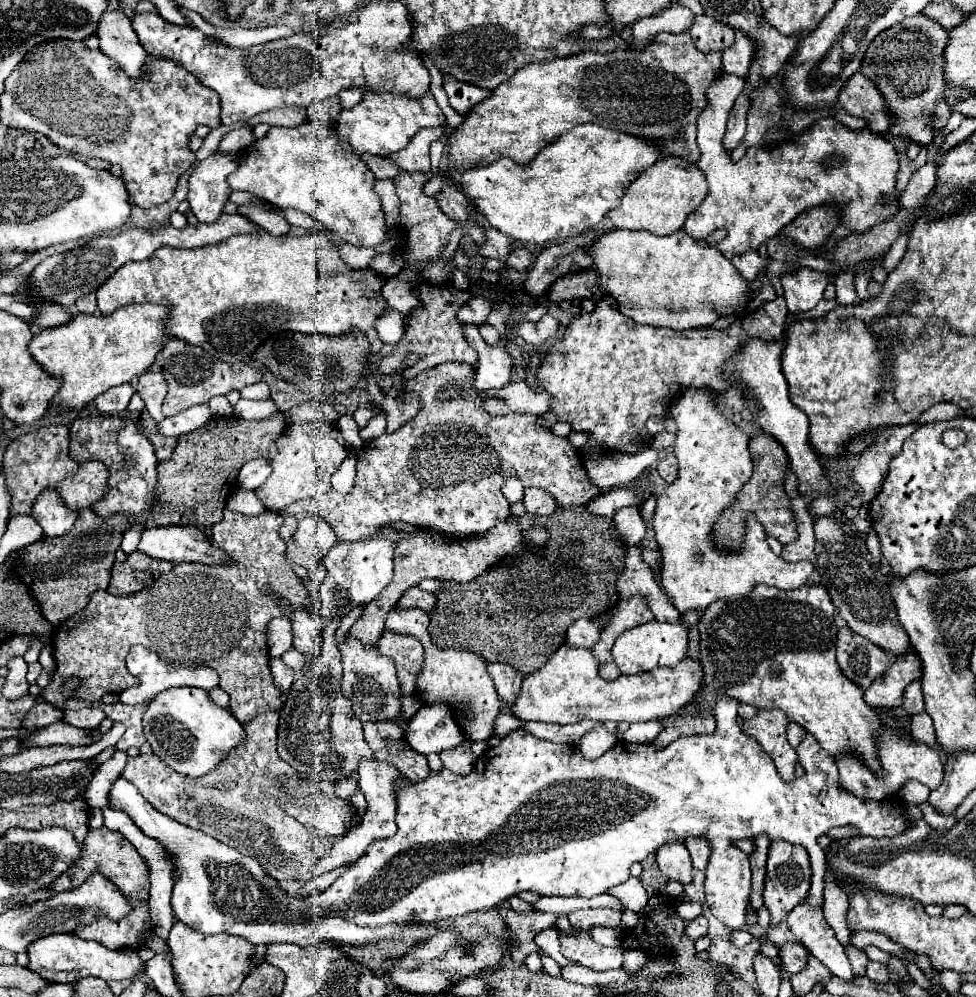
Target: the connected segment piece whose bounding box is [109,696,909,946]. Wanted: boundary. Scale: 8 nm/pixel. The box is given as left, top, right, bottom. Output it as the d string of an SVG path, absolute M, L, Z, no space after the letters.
M719 696L719 698L717 698L717 704L715 704L717 730L715 730L713 736L689 736L689 738L679 738L679 740L671 742L667 748L661 748L661 750L657 750L657 748L653 748L653 746L649 746L649 744L617 742L617 746L615 746L613 750L609 750L609 752L607 752L603 758L599 758L599 760L585 760L585 758L581 756L581 752L577 750L577 746L573 746L573 744L553 744L553 742L541 740L541 738L537 738L537 736L533 736L533 734L529 734L529 732L525 732L525 730L515 730L513 734L507 734L507 736L501 740L499 746L485 750L485 754L479 756L479 760L477 760L477 764L475 764L475 770L473 770L471 774L459 776L459 774L453 774L451 770L441 768L441 770L433 770L425 780L421 780L421 782L417 782L417 784L413 784L413 786L403 786L403 788L399 790L399 796L397 796L397 826L399 826L397 834L391 836L391 838L373 842L373 844L367 848L367 852L365 852L355 864L351 864L325 892L315 894L315 896L309 896L309 898L305 898L305 900L295 898L295 896L283 892L283 890L277 886L277 882L275 882L273 878L269 878L269 876L263 872L263 868L259 866L259 862L255 862L253 858L247 858L247 856L239 854L237 850L233 850L233 848L229 848L229 846L217 842L215 838L203 834L201 830L193 830L193 828L189 828L189 826L183 826L183 824L175 822L173 818L167 818L165 814L159 814L159 812L139 794L139 790L137 790L129 780L125 780L123 776L119 776L119 778L113 782L111 790L109 790L109 806L111 806L113 810L125 812L149 838L159 840L159 842L173 854L173 864L175 864L175 868L179 870L179 882L173 886L173 898L171 898L173 912L175 912L177 920L181 920L181 922L187 924L189 928L193 928L193 930L197 930L197 932L201 932L201 934L207 934L207 936L209 936L209 934L221 934L221 932L225 932L225 934L241 936L241 938L245 938L245 940L251 942L251 944L275 944L275 942L293 942L293 944L305 944L305 946L307 946L307 944L317 944L317 942L327 942L327 944L369 944L369 942L377 942L377 940L381 940L381 938L385 938L385 940L395 938L395 926L401 926L401 924L407 924L407 922L439 922L439 920L453 920L453 918L463 916L463 914L473 912L473 910L485 910L485 908L499 906L501 902L507 902L511 896L515 896L515 894L519 894L519 892L523 892L523 890L531 890L531 892L535 892L535 894L539 894L539 896L583 896L583 898L591 898L591 896L595 896L595 894L609 892L609 890L615 886L615 890L613 890L611 894L617 896L617 898L621 898L621 902L623 902L623 906L625 906L627 910L639 912L639 910L645 908L645 904L647 904L647 900L649 900L649 894L647 894L647 890L643 888L643 884L641 884L639 878L633 878L633 876L629 878L629 868L631 868L631 864L645 860L649 854L655 854L663 844L685 842L687 838L705 838L705 840L709 842L709 846L711 846L711 856L709 856L709 864L707 864L707 870L705 870L705 874L707 874L707 880L705 880L705 894L707 894L707 896L705 896L705 900L707 900L707 904L709 904L709 908L711 908L711 912L713 912L713 916L715 916L717 920L721 920L725 926L729 926L729 928L733 928L733 930L739 930L739 928L745 926L745 916L747 916L747 906L749 906L749 894L751 894L751 867L748 855L743 854L743 850L739 850L739 848L735 846L737 840L745 840L745 838L755 840L759 834L765 834L765 836L769 836L771 842L775 842L775 840L781 838L781 840L785 840L785 842L799 844L799 846L803 846L803 848L809 852L811 868L813 868L811 880L825 882L825 872L823 872L823 870L825 870L825 852L823 852L823 848L819 846L817 838L823 836L823 834L827 834L829 828L851 824L851 826L857 826L863 836L881 838L881 836L897 836L897 834L901 834L901 830L905 830L905 828L909 826L909 822L905 822L905 818L901 816L901 806L895 804L895 802L891 802L891 800L883 800L883 802L873 802L873 800L871 800L871 802L865 802L865 800L855 798L855 796L851 796L849 792L841 790L839 778L837 778L837 772L835 772L835 758L829 756L829 754L817 744L817 740L815 740L811 734L807 734L805 740L803 740L803 742L799 744L799 748L797 748L798 760L803 764L803 768L805 768L805 776L803 776L803 778L797 778L797 780L793 782L793 786L791 786L791 784L785 784L785 782L779 778L777 770L775 770L773 758L763 752L763 748L757 744L757 740L755 740L753 736L747 736L747 734L741 732L741 728L737 726L737 722L735 722L737 706L739 706L739 702L737 702L735 698L731 698L731 696Z

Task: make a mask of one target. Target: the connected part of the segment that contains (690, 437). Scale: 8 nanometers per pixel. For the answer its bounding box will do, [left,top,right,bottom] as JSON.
[653,390,815,614]

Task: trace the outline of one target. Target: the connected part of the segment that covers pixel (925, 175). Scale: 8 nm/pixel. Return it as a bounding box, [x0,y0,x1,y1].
[899,162,935,210]

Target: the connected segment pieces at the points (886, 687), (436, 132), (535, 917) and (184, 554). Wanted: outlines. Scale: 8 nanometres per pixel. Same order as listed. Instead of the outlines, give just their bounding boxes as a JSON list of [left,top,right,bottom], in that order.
[[865,652,922,706],[387,126,447,172],[499,904,557,964],[139,526,225,564]]

